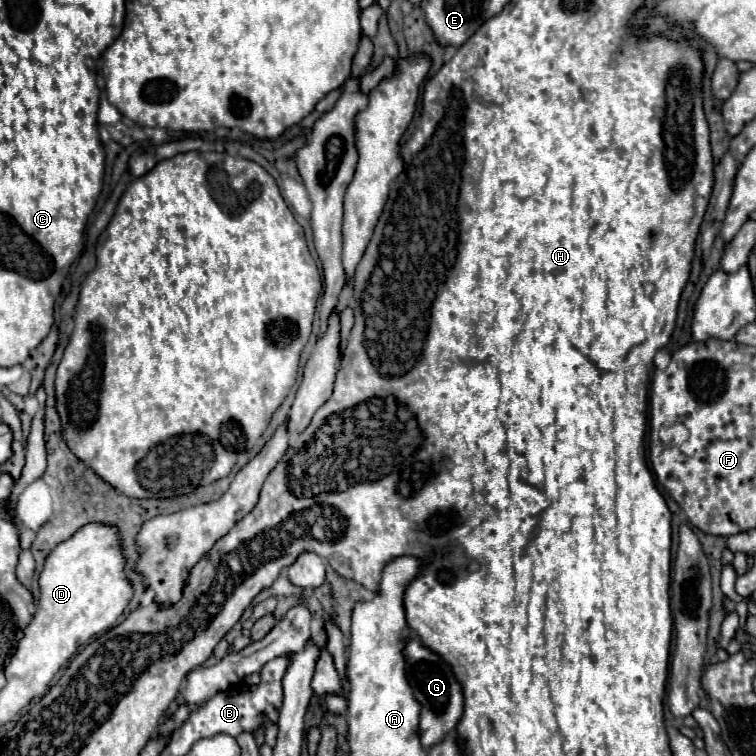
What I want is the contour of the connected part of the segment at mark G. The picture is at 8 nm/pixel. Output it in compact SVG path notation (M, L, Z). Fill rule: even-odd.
M411 638L405 646L407 658L407 678L415 690L415 698L421 702L421 744L425 748L441 742L445 736L453 734L463 716L463 690L453 672L453 668L433 650L421 644L419 638Z

